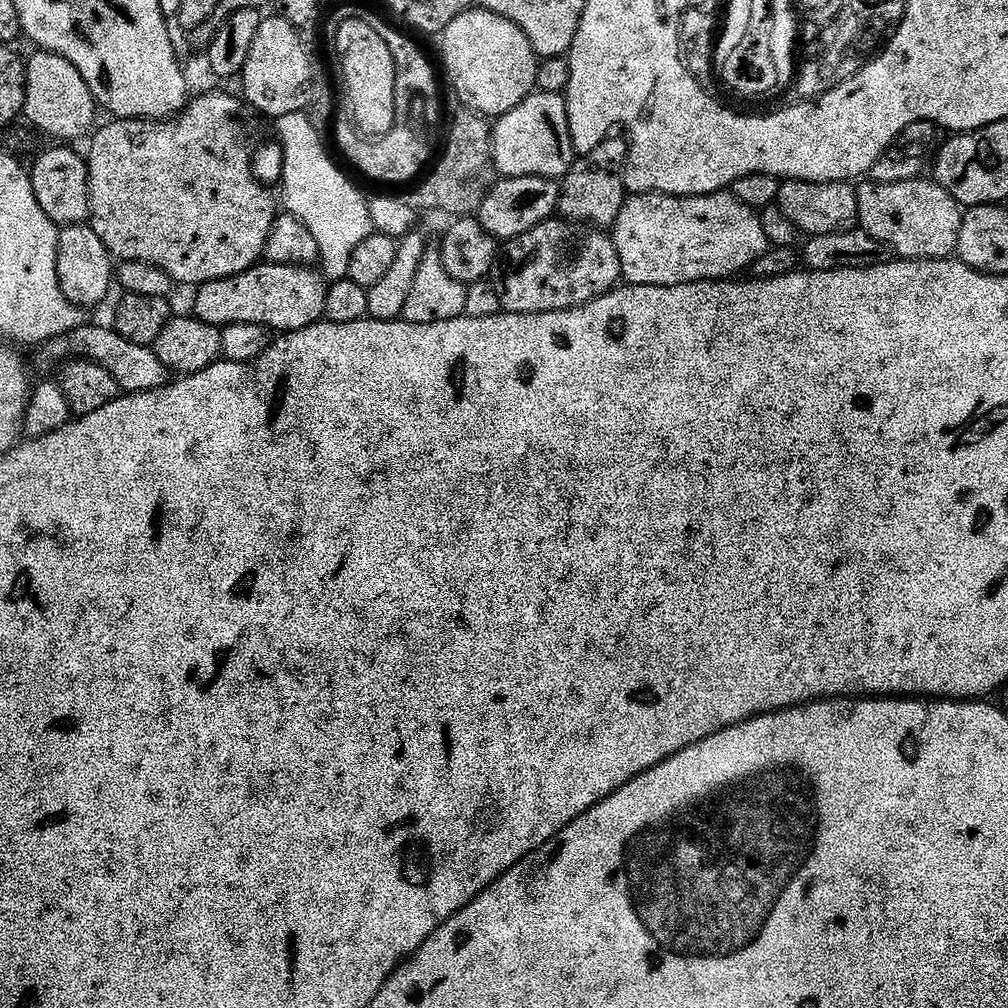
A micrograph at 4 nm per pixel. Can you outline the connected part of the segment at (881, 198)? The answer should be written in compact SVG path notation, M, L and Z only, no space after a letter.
M894 178L889 184L868 184L859 189L860 215L863 227L884 244L892 247L893 253L909 260L946 260L957 255L960 235L963 232L965 209L935 179L925 178L898 182Z

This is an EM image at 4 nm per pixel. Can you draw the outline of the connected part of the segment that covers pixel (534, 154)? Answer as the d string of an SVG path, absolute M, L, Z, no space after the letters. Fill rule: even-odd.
M533 91L514 110L495 121L492 130L492 153L496 158L496 171L501 177L541 176L559 181L572 168L572 159L578 153L572 147L572 130L568 121L568 102L563 95L554 92Z

